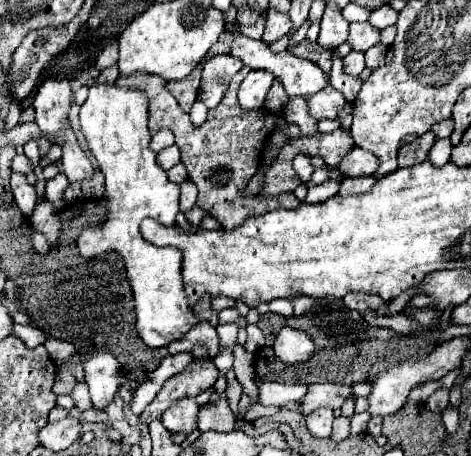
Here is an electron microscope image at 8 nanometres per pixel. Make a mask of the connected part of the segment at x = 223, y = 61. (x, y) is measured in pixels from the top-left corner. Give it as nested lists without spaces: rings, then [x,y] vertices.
[[[232,54],[214,56],[204,64],[200,100],[206,104],[206,108],[214,108],[222,100],[228,82],[240,68],[242,68],[242,60],[236,60]]]

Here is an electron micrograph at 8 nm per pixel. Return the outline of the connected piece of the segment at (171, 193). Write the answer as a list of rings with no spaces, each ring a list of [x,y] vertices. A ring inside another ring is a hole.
[[[106,84],[90,86],[88,98],[80,106],[80,128],[104,174],[108,214],[102,224],[82,228],[76,246],[84,258],[100,256],[110,250],[118,252],[132,286],[140,338],[150,348],[168,346],[170,342],[184,338],[200,318],[190,308],[182,286],[182,252],[178,248],[156,248],[140,234],[140,222],[145,217],[154,218],[164,226],[174,226],[180,194],[178,184],[168,180],[166,172],[156,162],[156,152],[150,148],[146,94]]]

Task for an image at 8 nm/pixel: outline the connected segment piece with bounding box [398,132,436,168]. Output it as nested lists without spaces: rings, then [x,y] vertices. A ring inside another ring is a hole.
[[[426,132],[424,136],[416,138],[414,142],[404,144],[404,146],[400,148],[400,152],[398,152],[398,164],[400,164],[400,168],[410,168],[410,166],[414,166],[414,164],[424,162],[428,150],[430,150],[432,144],[434,144],[434,140],[436,140],[434,134],[432,134],[432,132]]]

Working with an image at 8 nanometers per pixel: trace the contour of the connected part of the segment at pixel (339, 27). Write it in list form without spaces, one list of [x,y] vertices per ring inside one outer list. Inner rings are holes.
[[[328,4],[320,22],[318,44],[322,48],[338,48],[340,44],[346,42],[346,36],[348,36],[348,22],[342,18],[340,8]]]

